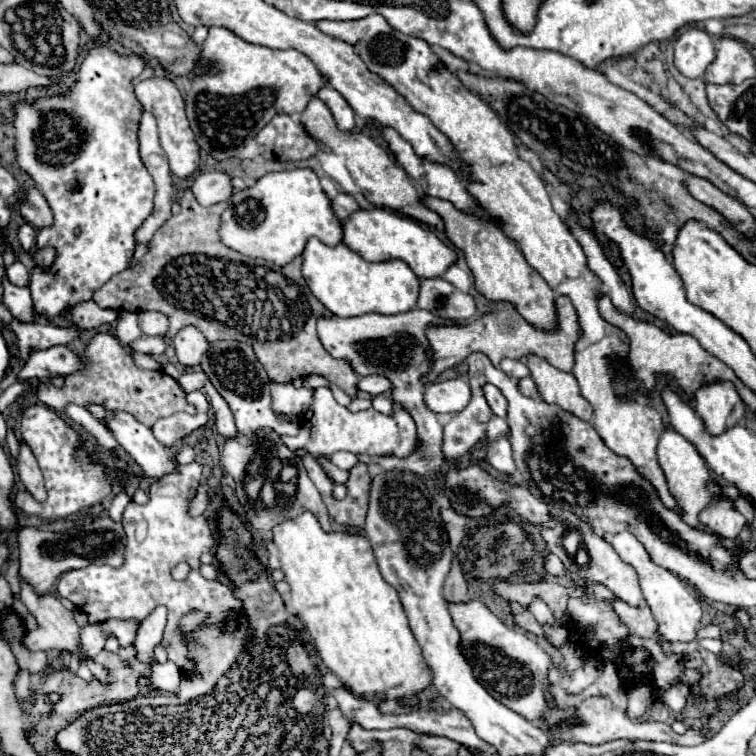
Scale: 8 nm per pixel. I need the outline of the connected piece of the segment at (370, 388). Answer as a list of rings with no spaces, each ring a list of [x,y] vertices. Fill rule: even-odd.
[[[373,374],[373,376],[363,376],[357,386],[359,386],[361,392],[369,392],[369,394],[373,394],[373,396],[383,394],[383,392],[389,392],[389,390],[393,388],[393,384],[391,384],[389,380],[385,380],[385,376],[377,376],[377,374]]]

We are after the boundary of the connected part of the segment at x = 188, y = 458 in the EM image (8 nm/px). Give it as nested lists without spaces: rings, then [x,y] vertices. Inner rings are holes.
[[[185,444],[179,446],[175,460],[177,460],[177,464],[189,464],[189,462],[193,462],[193,460],[195,460],[193,448],[191,448],[191,446],[185,446]]]

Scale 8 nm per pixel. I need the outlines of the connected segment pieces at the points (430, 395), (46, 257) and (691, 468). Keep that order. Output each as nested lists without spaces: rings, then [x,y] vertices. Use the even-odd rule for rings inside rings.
[[[465,378],[431,382],[425,388],[425,404],[437,414],[457,414],[471,400],[471,388]]]
[[[45,246],[45,248],[37,248],[37,250],[31,250],[31,256],[33,256],[33,262],[41,268],[49,268],[49,264],[53,264],[55,256],[57,256],[57,250],[53,246]]]
[[[665,430],[659,438],[659,446],[657,446],[657,456],[659,456],[659,464],[661,468],[665,470],[665,478],[667,478],[667,484],[669,484],[669,490],[671,494],[677,498],[679,506],[685,510],[683,512],[683,520],[691,526],[701,526],[697,516],[699,512],[713,502],[713,496],[711,492],[707,490],[709,482],[715,480],[711,474],[709,474],[709,468],[705,464],[705,460],[701,458],[701,454],[697,452],[697,448],[685,440],[679,432],[671,432],[671,430]]]

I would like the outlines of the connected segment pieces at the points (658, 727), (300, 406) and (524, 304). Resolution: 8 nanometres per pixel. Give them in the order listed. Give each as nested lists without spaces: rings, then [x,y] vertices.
[[[605,664],[603,674],[597,678],[597,684],[591,684],[589,688],[585,688],[581,694],[577,696],[569,696],[565,684],[561,684],[561,674],[557,666],[549,668],[549,694],[553,698],[553,706],[555,708],[575,708],[575,718],[571,720],[563,720],[559,724],[549,724],[545,722],[545,718],[537,720],[535,724],[547,732],[549,736],[553,736],[555,740],[567,740],[567,742],[585,742],[585,744],[605,744],[611,740],[647,740],[647,742],[669,742],[669,744],[681,744],[681,746],[693,746],[699,742],[705,742],[707,730],[693,730],[689,728],[685,734],[677,734],[673,732],[673,728],[669,724],[661,724],[661,722],[631,722],[625,714],[625,704],[627,704],[627,696],[625,696],[625,688],[621,684],[621,680],[617,678],[615,666],[613,664]]]
[[[271,382],[271,396],[273,396],[273,410],[281,414],[305,414],[313,402],[313,388],[301,386],[295,388],[293,384],[275,384]]]
[[[421,196],[421,202],[437,212],[445,224],[445,234],[447,238],[459,248],[463,250],[467,264],[475,276],[475,286],[477,290],[489,298],[489,300],[505,300],[517,306],[519,314],[531,322],[533,326],[541,328],[541,330],[553,330],[555,328],[555,294],[549,288],[549,284],[541,278],[541,274],[531,268],[525,260],[525,256],[521,254],[521,250],[517,248],[517,244],[513,240],[509,240],[497,226],[493,226],[493,222],[489,220],[481,220],[473,214],[461,212],[459,208],[455,208],[451,202],[441,200],[441,198],[431,198],[431,196]]]

